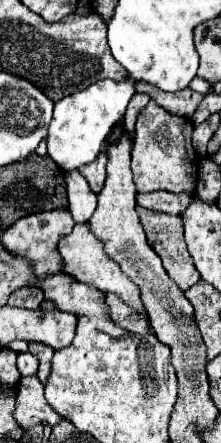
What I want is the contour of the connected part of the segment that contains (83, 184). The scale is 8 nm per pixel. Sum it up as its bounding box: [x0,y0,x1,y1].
[67,171,97,223]

